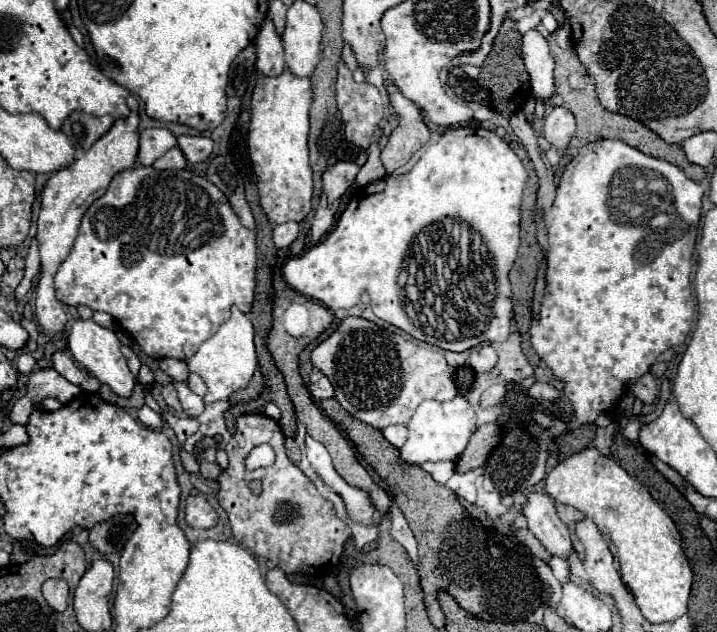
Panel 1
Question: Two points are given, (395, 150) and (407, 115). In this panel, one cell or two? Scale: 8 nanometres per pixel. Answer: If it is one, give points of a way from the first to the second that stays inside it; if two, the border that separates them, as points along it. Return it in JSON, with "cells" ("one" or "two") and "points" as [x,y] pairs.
{"cells":"one","points":[[403,133]]}

